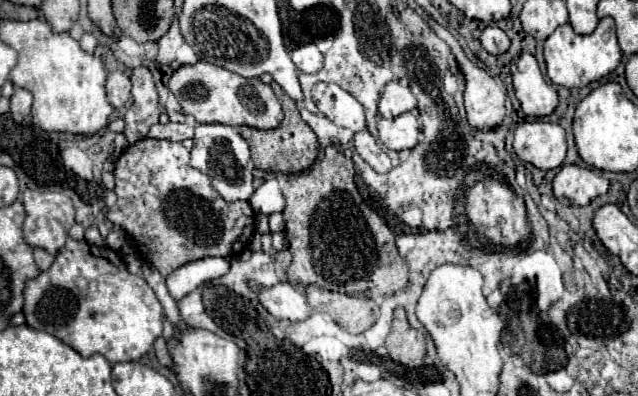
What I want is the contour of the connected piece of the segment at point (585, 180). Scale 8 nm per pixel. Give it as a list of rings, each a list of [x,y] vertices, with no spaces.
[[[565,165],[553,179],[553,193],[559,203],[565,199],[573,205],[587,205],[599,195],[605,195],[609,181],[595,169]]]

